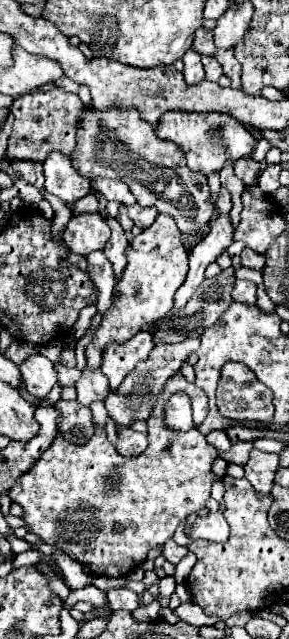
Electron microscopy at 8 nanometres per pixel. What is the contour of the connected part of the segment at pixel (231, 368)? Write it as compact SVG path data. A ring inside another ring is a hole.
M225 363L217 385L217 407L229 419L269 423L273 419L273 393L241 363Z

